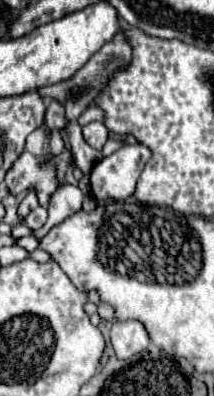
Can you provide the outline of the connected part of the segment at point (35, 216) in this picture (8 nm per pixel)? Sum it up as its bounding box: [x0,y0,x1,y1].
[22,207,48,231]

